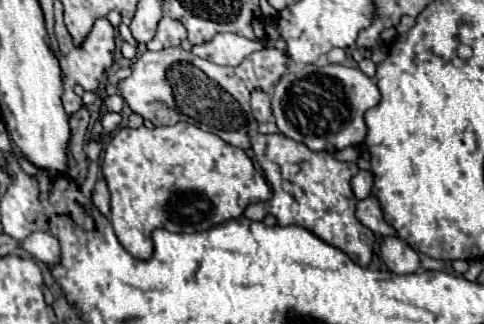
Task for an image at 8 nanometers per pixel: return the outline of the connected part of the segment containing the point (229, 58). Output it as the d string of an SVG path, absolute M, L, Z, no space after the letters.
M218 33L212 41L194 45L192 53L196 57L208 59L216 65L240 65L244 57L266 47L263 41L250 41L234 33Z

